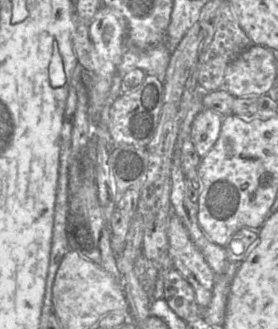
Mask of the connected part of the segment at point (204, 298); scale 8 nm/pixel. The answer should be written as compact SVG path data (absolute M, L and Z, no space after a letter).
M175 214L170 218L167 235L168 254L174 261L175 269L191 284L198 305L205 309L212 299L215 273Z

